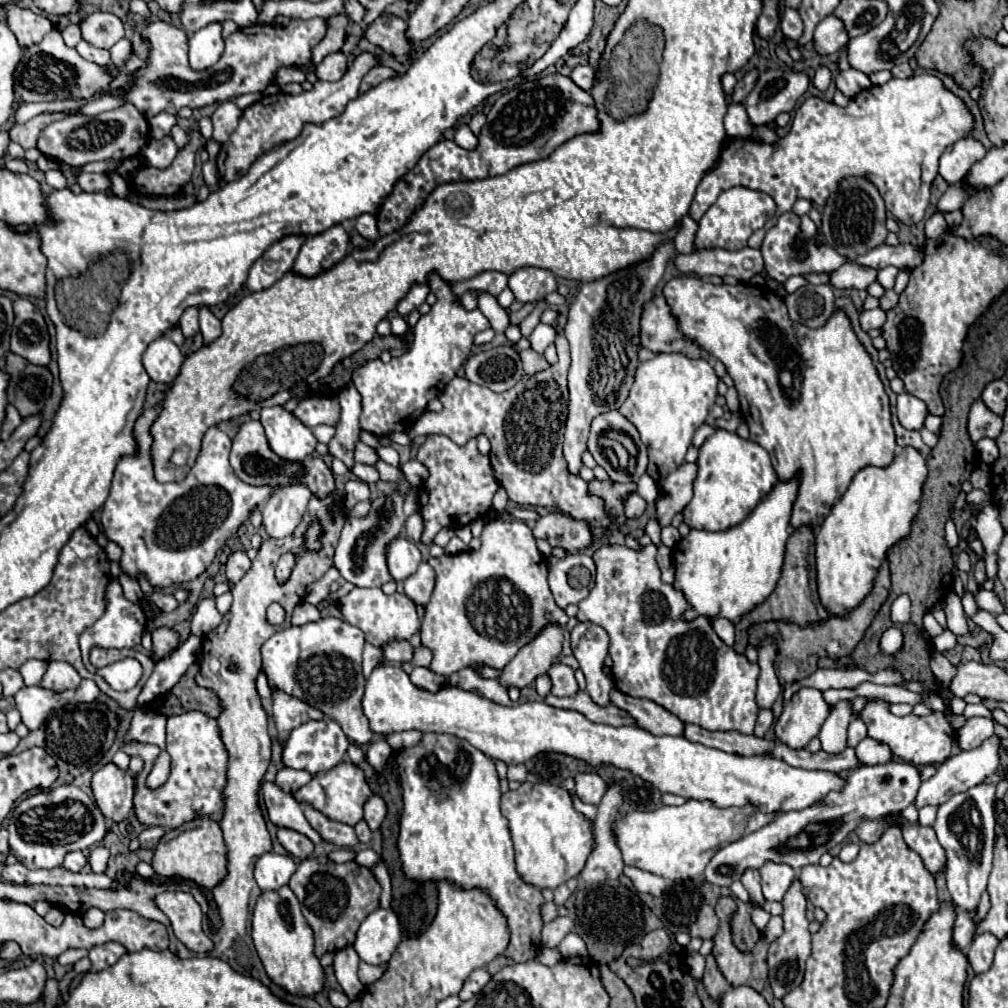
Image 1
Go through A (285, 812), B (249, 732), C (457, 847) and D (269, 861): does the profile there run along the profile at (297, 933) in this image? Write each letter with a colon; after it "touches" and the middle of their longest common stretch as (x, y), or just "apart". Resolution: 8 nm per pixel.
A: apart
B: touches (250, 922)
C: apart
D: touches (275, 889)

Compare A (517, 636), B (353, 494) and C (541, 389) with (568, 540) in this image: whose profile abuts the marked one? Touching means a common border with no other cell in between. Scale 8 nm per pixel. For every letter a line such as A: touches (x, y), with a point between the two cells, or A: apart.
A: touches (532, 533)
B: apart
C: touches (574, 518)

